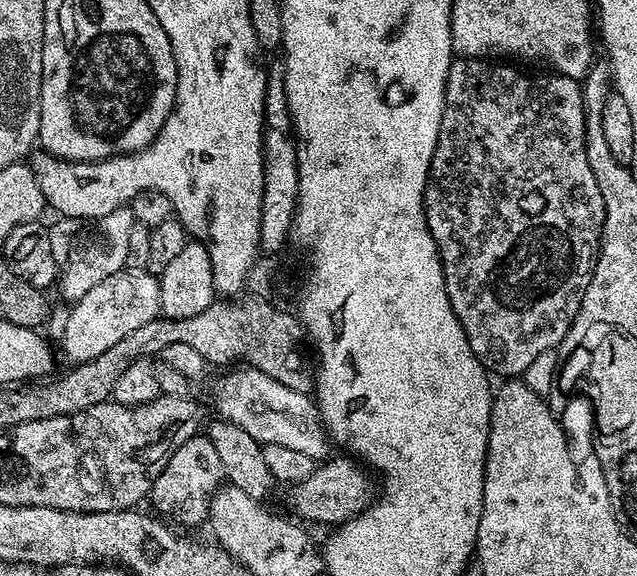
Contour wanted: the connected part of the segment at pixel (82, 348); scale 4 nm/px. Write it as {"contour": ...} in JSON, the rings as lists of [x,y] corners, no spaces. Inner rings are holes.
{"contour":[[[147,269],[118,271],[70,304],[71,312],[63,327],[63,351],[72,364],[96,359],[105,349],[141,329],[141,325],[149,325],[149,321],[160,318],[161,289],[158,278],[150,273]]]}

